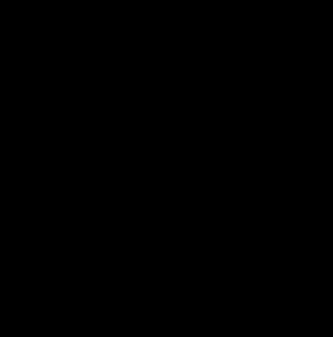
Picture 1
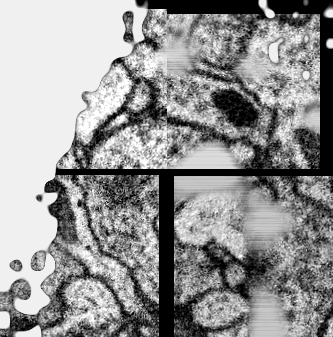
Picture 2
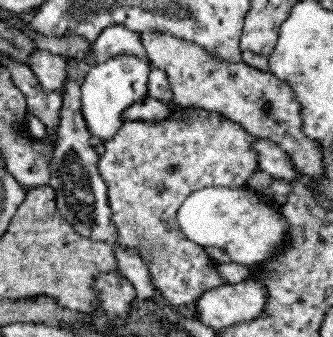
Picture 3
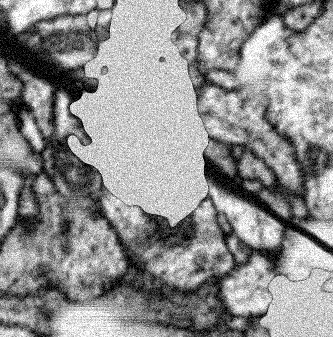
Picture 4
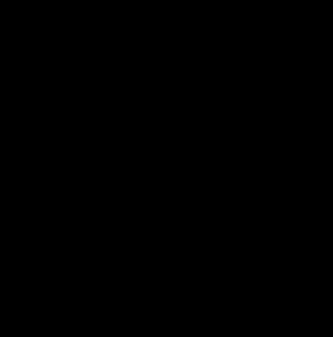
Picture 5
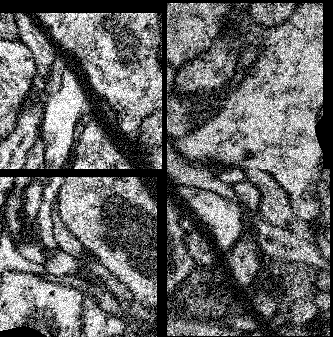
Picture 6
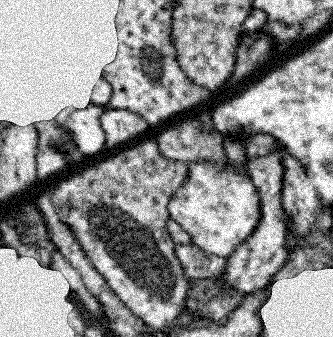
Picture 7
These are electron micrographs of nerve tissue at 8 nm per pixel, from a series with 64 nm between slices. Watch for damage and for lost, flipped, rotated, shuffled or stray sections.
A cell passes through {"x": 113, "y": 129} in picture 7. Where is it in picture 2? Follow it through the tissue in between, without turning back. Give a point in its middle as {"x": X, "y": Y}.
{"x": 140, "y": 100}

